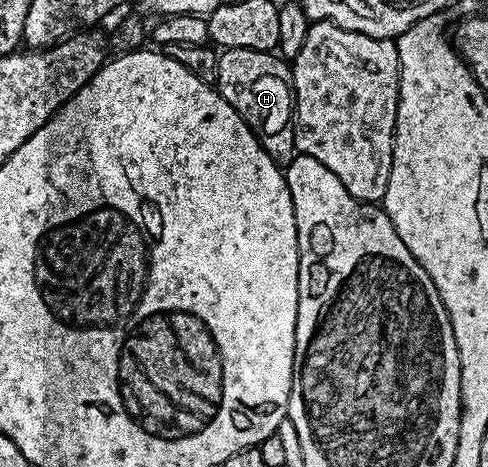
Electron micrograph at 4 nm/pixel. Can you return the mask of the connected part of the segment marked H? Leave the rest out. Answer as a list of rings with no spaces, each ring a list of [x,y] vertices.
[[[234,48],[233,50],[224,50],[219,55],[217,66],[219,68],[218,76],[216,77],[216,86],[220,91],[220,94],[225,100],[232,105],[238,112],[238,116],[242,116],[242,120],[253,132],[256,133],[256,138],[262,144],[262,148],[267,154],[275,160],[277,166],[286,168],[292,162],[292,159],[296,157],[298,151],[294,144],[294,128],[292,127],[292,120],[294,117],[294,95],[292,93],[292,72],[289,63],[285,59],[277,56],[275,53],[266,50],[251,50],[250,48]]]

